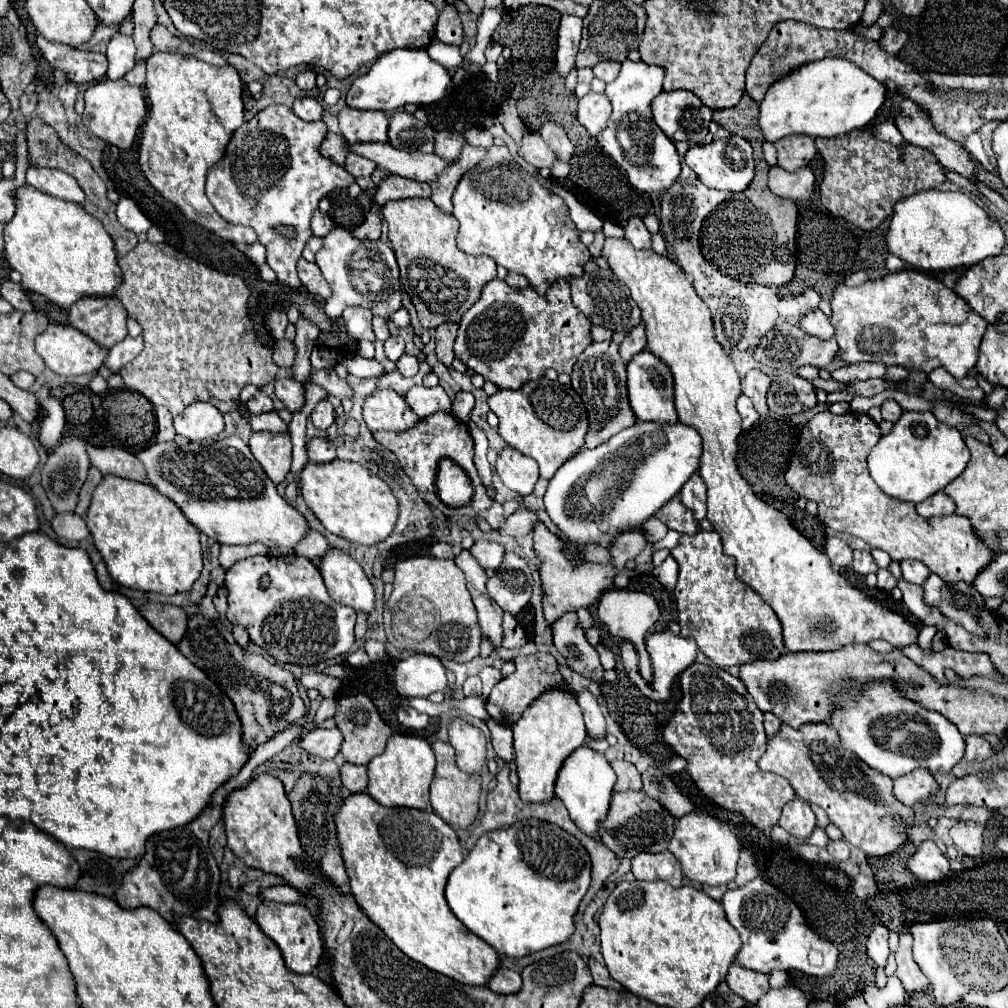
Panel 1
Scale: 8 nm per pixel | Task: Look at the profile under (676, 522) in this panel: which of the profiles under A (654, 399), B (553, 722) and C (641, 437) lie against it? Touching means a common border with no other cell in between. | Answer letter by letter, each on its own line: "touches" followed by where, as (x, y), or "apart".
A: apart
B: apart
C: touches (664, 503)

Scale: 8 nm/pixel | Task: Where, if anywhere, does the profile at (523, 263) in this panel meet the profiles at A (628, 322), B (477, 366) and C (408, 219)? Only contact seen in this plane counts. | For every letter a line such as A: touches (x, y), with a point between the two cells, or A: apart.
A: touches (576, 275)
B: touches (549, 287)
C: touches (464, 251)

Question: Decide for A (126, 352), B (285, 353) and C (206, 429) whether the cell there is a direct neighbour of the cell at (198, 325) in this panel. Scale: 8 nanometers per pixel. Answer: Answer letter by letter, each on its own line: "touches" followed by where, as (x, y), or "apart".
A: touches (137, 355)
B: touches (273, 359)
C: touches (202, 401)

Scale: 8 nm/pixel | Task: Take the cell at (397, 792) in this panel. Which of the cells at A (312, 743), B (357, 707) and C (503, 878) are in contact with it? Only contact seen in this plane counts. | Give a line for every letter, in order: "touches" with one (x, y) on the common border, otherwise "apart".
A: apart
B: touches (382, 752)
C: apart

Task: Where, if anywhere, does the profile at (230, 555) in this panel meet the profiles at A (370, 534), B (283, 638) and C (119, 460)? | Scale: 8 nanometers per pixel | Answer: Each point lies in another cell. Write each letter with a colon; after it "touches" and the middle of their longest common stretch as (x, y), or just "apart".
A: apart
B: touches (247, 557)
C: apart

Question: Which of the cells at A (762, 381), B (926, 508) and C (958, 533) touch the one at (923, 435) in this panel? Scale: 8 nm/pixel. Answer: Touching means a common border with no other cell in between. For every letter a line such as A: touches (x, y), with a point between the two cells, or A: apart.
A: apart
B: touches (929, 497)
C: touches (876, 483)

